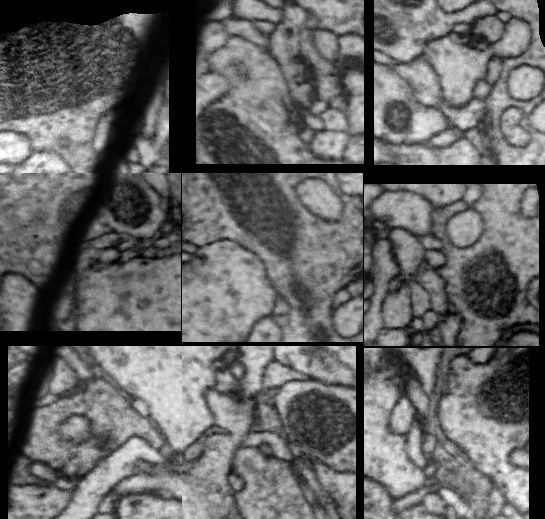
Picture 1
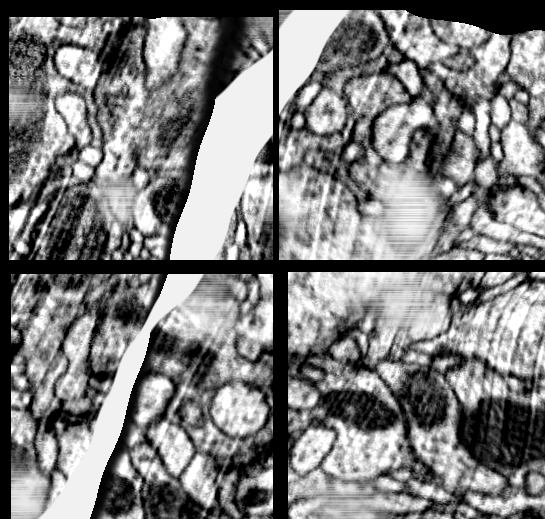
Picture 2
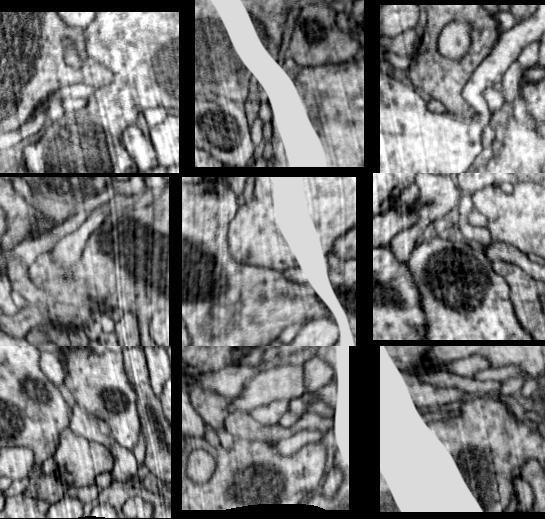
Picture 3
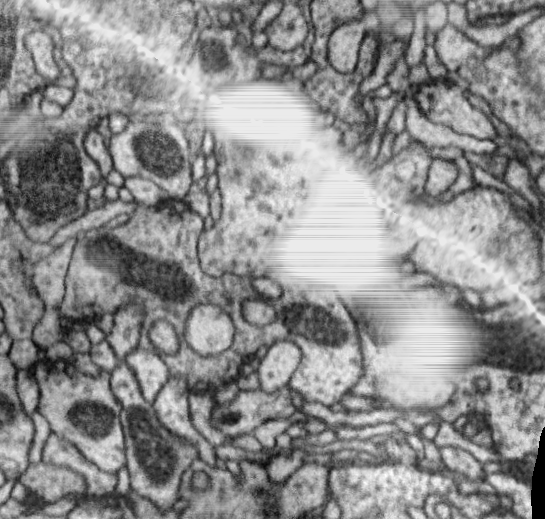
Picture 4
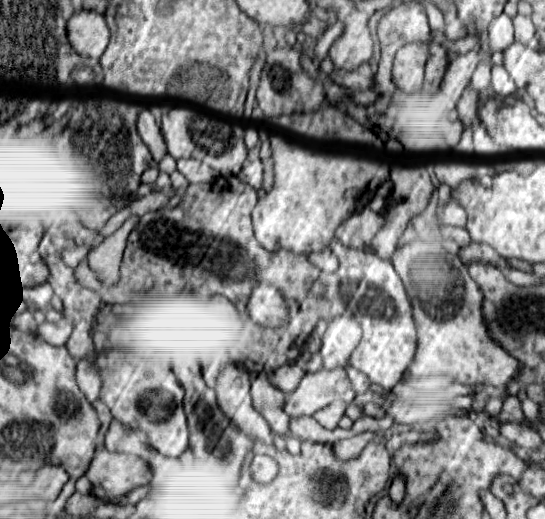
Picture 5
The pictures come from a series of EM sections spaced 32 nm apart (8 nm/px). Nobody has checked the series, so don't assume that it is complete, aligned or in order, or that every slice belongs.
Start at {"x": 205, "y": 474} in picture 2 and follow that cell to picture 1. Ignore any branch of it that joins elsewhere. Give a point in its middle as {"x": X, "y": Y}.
{"x": 397, "y": 208}

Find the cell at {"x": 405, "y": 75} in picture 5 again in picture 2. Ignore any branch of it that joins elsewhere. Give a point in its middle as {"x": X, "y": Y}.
{"x": 400, "y": 121}

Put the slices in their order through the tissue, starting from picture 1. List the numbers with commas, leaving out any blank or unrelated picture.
1, 3, 5, 4, 2

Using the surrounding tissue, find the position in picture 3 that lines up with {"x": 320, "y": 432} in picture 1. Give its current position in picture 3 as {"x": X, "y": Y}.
{"x": 468, "y": 275}

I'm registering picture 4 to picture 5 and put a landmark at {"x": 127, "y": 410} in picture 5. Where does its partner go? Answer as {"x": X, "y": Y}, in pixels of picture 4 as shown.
{"x": 65, "y": 422}

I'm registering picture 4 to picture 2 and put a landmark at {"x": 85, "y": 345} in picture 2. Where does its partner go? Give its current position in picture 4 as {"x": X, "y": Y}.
{"x": 60, "y": 286}

